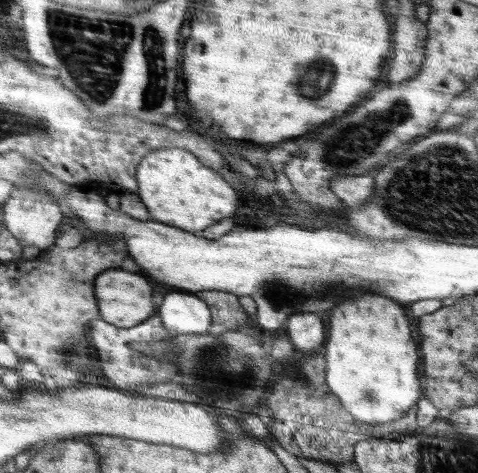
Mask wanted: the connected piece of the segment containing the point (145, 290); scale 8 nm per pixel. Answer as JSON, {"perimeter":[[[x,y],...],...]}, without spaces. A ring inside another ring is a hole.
{"perimeter":[[[108,270],[96,278],[95,284],[94,290],[96,290],[100,318],[117,328],[132,328],[156,314],[157,308],[152,304],[152,286],[142,276],[136,276],[124,270]]]}

